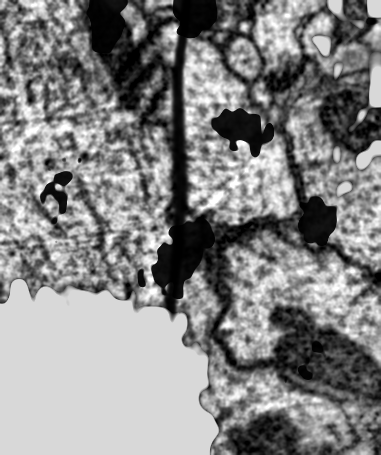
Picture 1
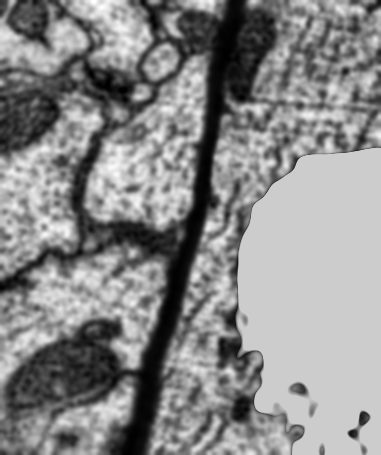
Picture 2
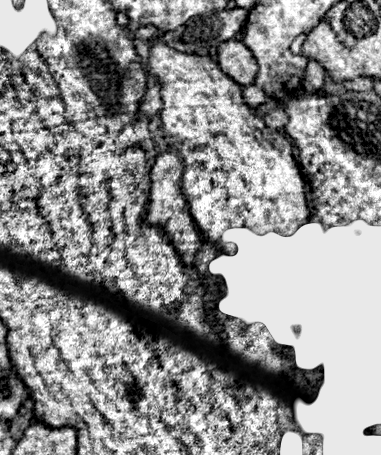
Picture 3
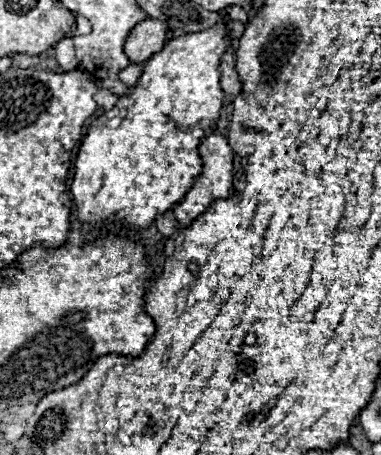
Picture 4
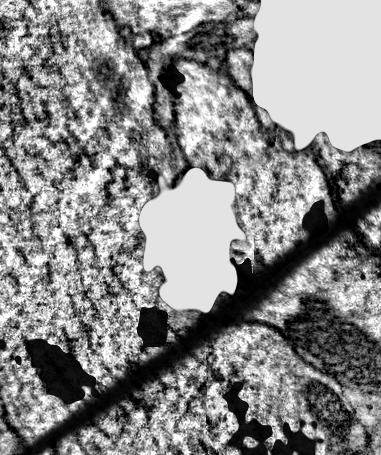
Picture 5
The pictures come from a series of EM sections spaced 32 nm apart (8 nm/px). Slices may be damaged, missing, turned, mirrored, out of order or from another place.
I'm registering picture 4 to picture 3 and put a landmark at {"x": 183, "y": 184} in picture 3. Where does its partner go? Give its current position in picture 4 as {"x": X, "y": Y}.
{"x": 199, "y": 165}

